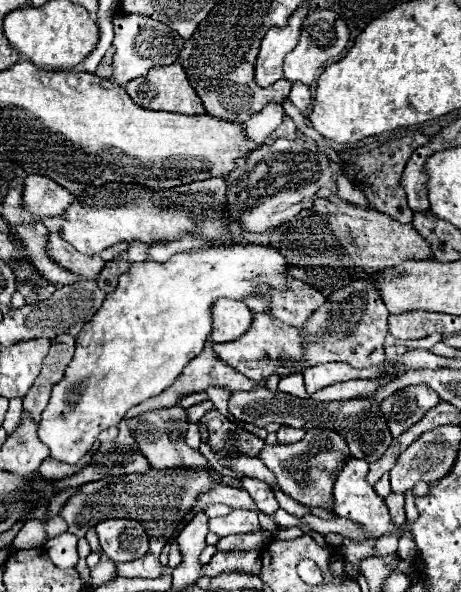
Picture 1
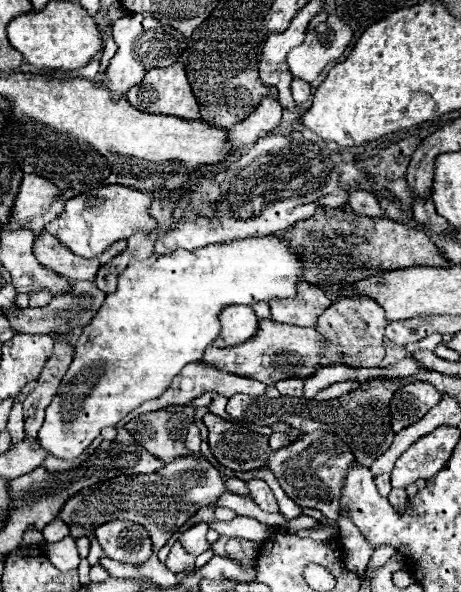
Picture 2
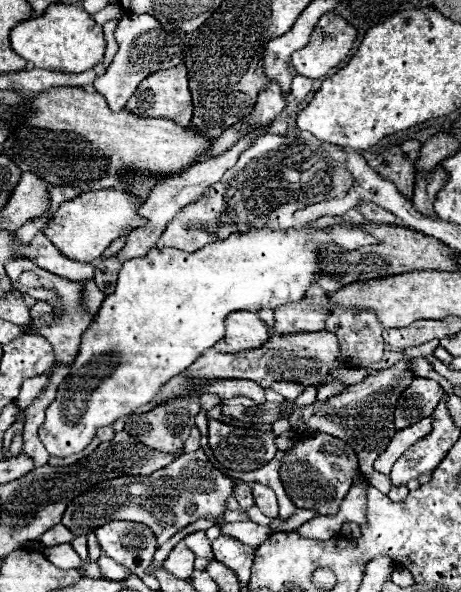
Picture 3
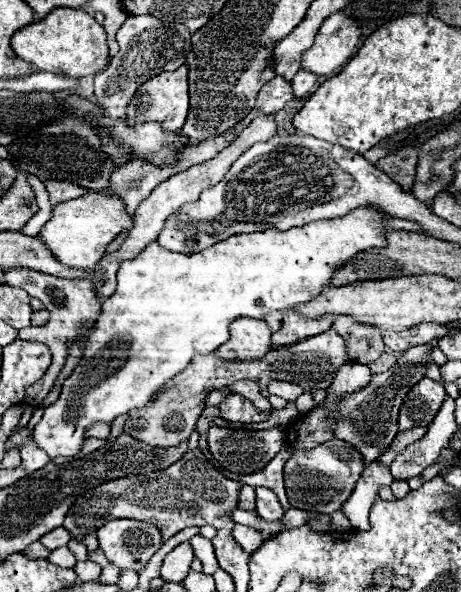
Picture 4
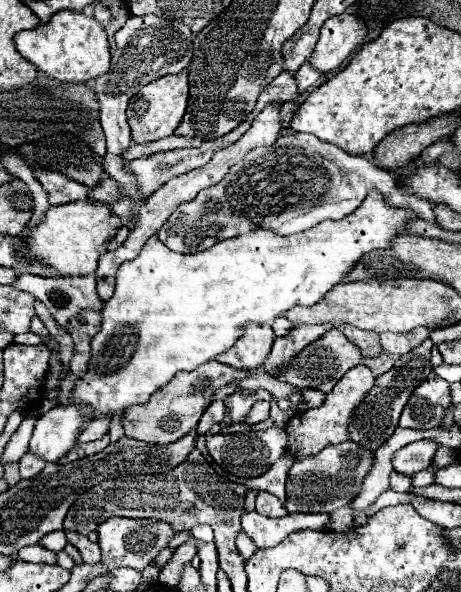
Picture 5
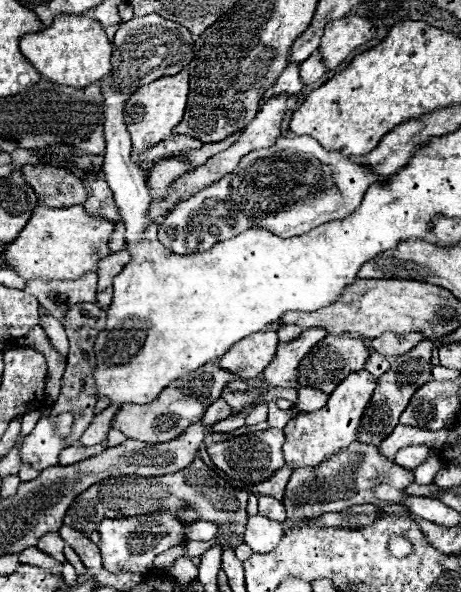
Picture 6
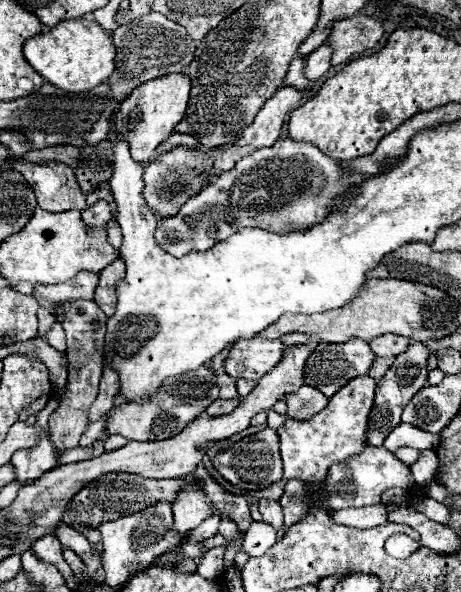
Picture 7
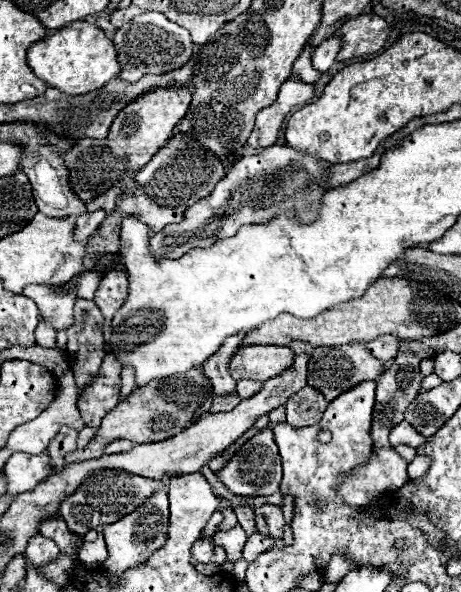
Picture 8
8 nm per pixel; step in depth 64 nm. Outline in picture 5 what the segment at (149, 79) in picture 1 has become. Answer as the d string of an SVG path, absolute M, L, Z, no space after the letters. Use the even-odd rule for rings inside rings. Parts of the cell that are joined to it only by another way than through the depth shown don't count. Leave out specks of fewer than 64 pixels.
M186 68L178 74L166 74L142 86L138 94L130 98L130 104L126 110L128 124L132 128L132 140L136 144L142 144L142 142L152 142L152 140L172 136L182 122L182 116L186 112L186 102L188 102L188 70Z

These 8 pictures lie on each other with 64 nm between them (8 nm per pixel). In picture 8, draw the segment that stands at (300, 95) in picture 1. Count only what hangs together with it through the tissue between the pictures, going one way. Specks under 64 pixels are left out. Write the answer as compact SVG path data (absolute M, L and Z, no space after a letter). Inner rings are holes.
M330 36L330 38L326 38L320 46L316 46L314 52L312 52L314 70L326 72L326 70L336 62L336 56L338 56L340 46L342 46L342 42L340 42L338 36Z

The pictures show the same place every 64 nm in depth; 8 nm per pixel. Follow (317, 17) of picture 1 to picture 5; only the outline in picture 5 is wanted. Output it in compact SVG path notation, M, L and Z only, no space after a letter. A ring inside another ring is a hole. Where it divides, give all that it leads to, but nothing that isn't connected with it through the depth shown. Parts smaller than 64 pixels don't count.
M352 14L332 16L328 18L328 22L324 22L320 38L308 62L322 74L336 70L352 54L352 50L364 40L366 34L368 34L366 26L360 20L356 20Z

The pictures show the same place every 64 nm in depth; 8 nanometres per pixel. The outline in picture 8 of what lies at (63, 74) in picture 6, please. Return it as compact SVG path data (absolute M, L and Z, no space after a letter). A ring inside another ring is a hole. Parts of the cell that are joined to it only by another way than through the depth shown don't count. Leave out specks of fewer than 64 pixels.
M84 20L70 22L70 26L54 30L52 36L46 36L44 40L34 42L28 48L26 56L28 56L30 68L40 80L70 96L98 90L120 74L120 64L116 60L118 50L114 42L102 28Z

